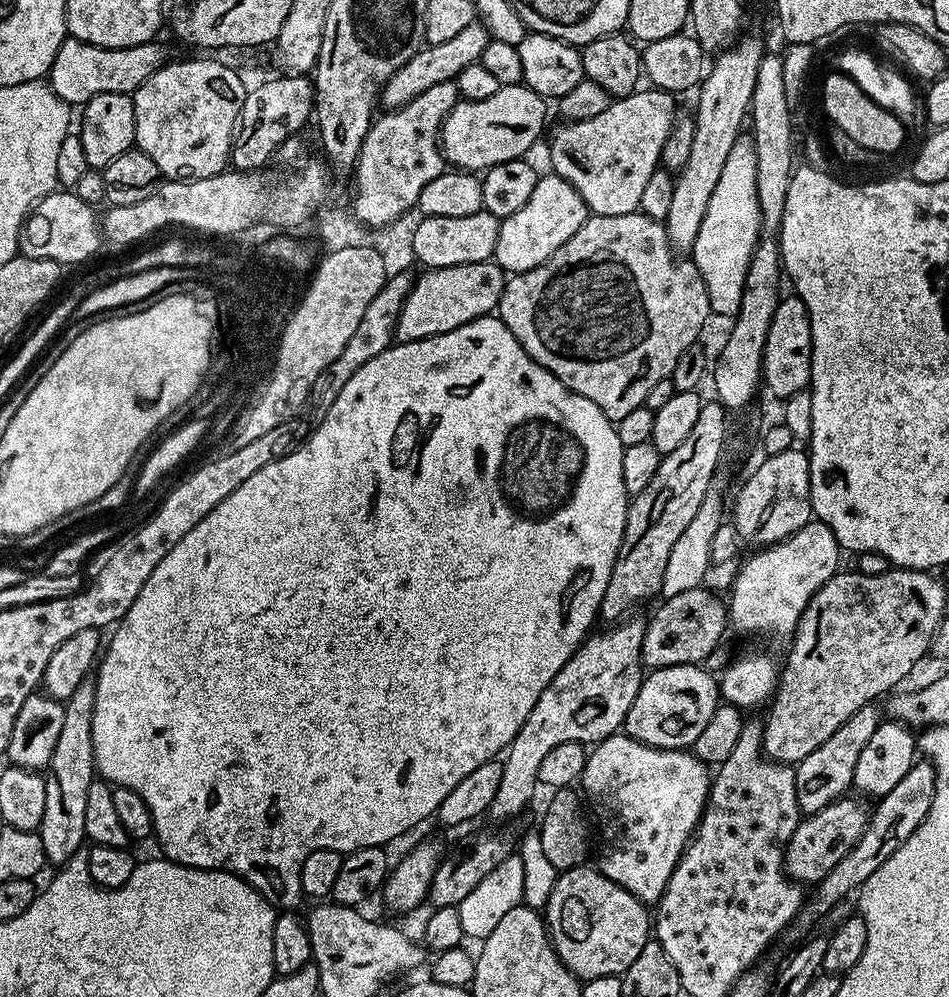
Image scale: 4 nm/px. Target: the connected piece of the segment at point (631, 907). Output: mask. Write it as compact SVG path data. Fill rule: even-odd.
M577 866L559 873L550 891L549 900L542 909L548 938L558 958L576 977L585 981L599 976L620 976L642 954L642 946L650 939L650 912L634 895L606 878L595 867Z

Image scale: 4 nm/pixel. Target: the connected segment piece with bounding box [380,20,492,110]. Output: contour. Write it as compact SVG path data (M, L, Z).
M481 21L466 26L455 38L450 38L447 42L425 45L424 48L416 52L406 66L400 67L394 75L389 78L386 86L381 92L381 103L387 109L395 110L404 104L408 104L423 90L428 90L430 86L438 82L455 79L466 66L477 63L486 46L491 40L491 36L485 24Z

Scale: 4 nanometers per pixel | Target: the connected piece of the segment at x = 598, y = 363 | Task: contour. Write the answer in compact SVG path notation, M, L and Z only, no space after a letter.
M639 210L617 216L589 215L588 221L578 230L578 234L574 234L574 238L562 242L562 246L558 246L558 250L554 250L554 254L549 260L534 266L534 270L509 275L505 279L502 298L498 305L500 320L514 334L514 338L518 338L518 342L528 351L528 355L538 361L547 372L554 373L571 392L582 394L582 398L590 398L590 402L598 405L602 414L606 414L606 418L613 422L630 414L630 410L641 407L646 394L650 394L651 388L658 382L671 377L679 355L688 346L697 343L699 336L696 335L703 330L704 323L707 322L711 312L710 298L706 294L706 282L702 282L700 271L691 259L678 258L674 249L668 245L668 235L663 223L659 220L651 220L649 216Z

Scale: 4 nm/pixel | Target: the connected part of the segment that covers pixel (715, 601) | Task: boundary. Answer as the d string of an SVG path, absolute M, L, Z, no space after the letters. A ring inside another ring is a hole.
M701 586L694 590L686 590L686 594L674 594L663 601L664 605L652 616L652 621L647 621L644 630L644 642L640 651L640 659L645 669L665 668L679 664L700 664L720 644L724 636L724 627L730 624L730 612L712 592L707 592L707 587Z

